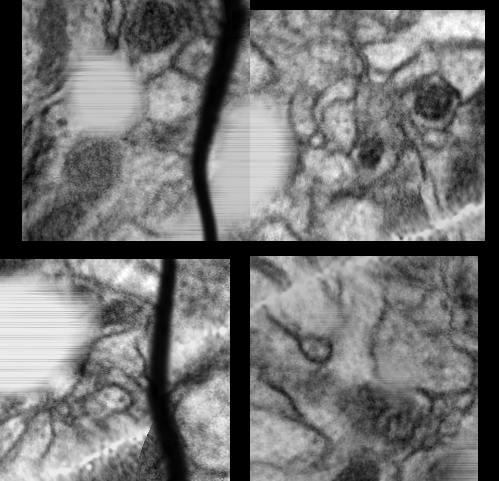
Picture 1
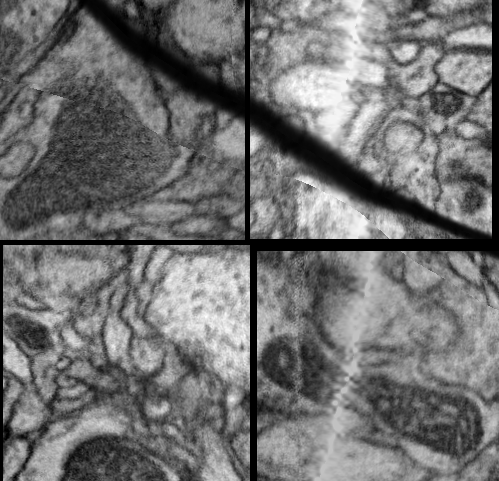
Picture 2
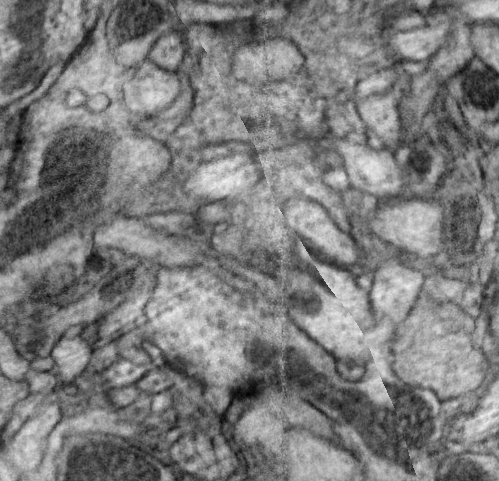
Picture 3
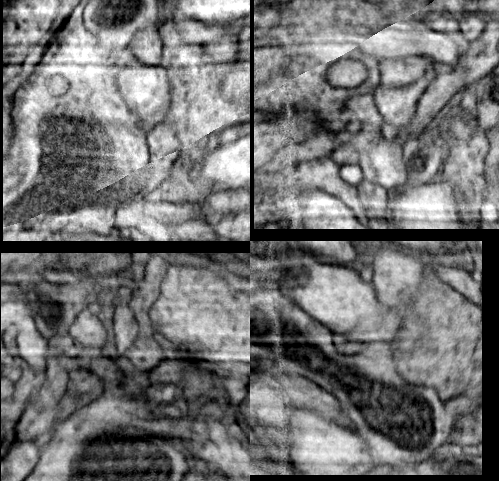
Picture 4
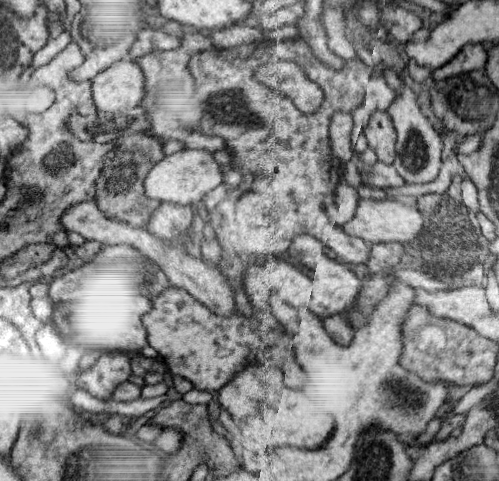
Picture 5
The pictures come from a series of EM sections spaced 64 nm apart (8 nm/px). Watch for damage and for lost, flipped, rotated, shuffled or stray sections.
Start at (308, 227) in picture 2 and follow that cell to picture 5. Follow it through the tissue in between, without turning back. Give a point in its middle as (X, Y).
(349, 249)

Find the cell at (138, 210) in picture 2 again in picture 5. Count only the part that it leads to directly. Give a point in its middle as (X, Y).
(170, 220)

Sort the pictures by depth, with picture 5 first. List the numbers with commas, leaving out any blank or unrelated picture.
5, 1, 3, 4, 2

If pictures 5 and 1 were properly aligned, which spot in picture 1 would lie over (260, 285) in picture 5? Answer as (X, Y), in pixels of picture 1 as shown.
(224, 287)

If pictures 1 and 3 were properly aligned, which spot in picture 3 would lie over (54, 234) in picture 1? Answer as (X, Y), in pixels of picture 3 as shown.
(33, 235)

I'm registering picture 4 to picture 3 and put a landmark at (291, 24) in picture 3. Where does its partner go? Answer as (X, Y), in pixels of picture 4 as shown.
(277, 25)

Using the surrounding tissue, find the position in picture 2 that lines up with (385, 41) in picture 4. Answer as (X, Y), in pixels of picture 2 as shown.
(317, 91)

